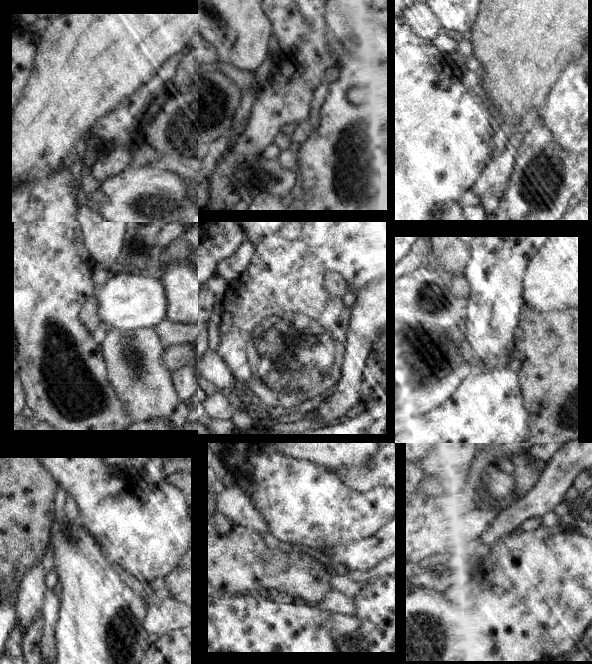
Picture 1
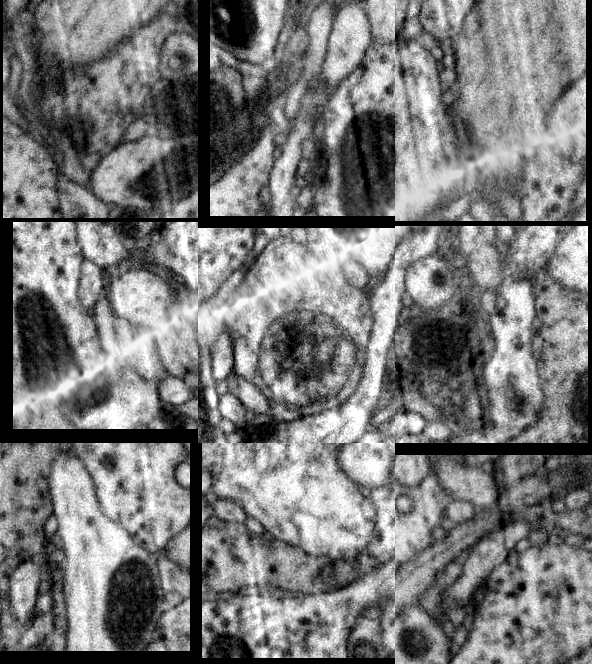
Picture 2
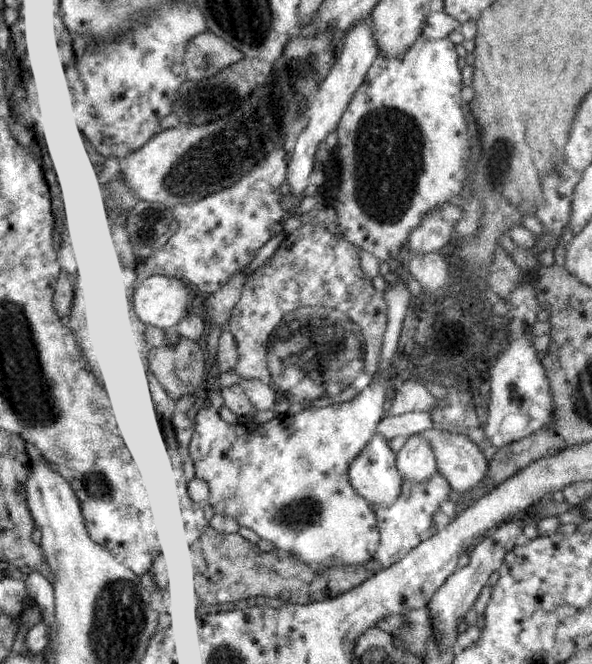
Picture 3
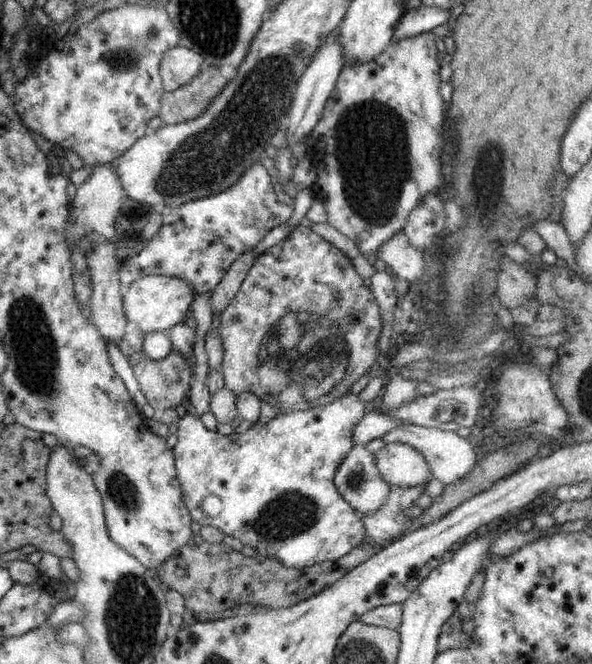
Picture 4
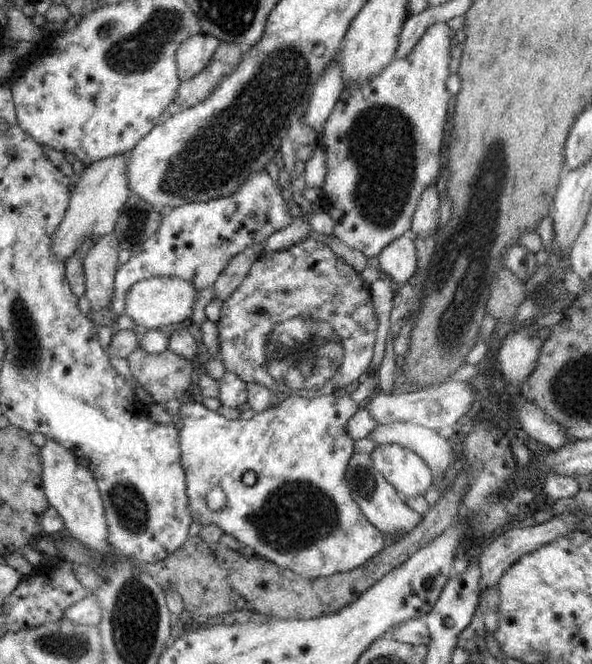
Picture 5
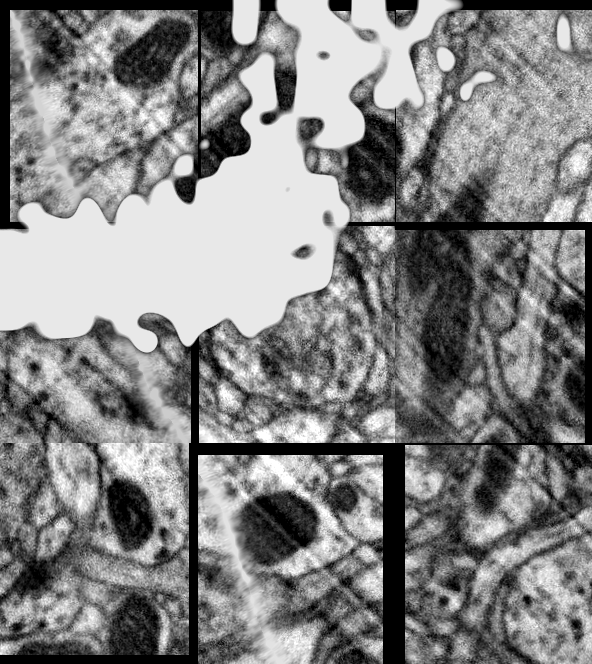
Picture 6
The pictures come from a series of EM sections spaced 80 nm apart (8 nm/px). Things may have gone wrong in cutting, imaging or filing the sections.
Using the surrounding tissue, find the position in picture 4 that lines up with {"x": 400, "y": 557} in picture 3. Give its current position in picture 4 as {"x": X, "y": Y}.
{"x": 381, "y": 551}

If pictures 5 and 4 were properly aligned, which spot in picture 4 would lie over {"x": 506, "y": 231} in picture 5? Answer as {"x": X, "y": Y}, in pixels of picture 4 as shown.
{"x": 512, "y": 235}

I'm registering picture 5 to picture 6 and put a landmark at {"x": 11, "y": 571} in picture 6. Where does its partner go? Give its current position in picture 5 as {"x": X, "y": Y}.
{"x": 19, "y": 563}

